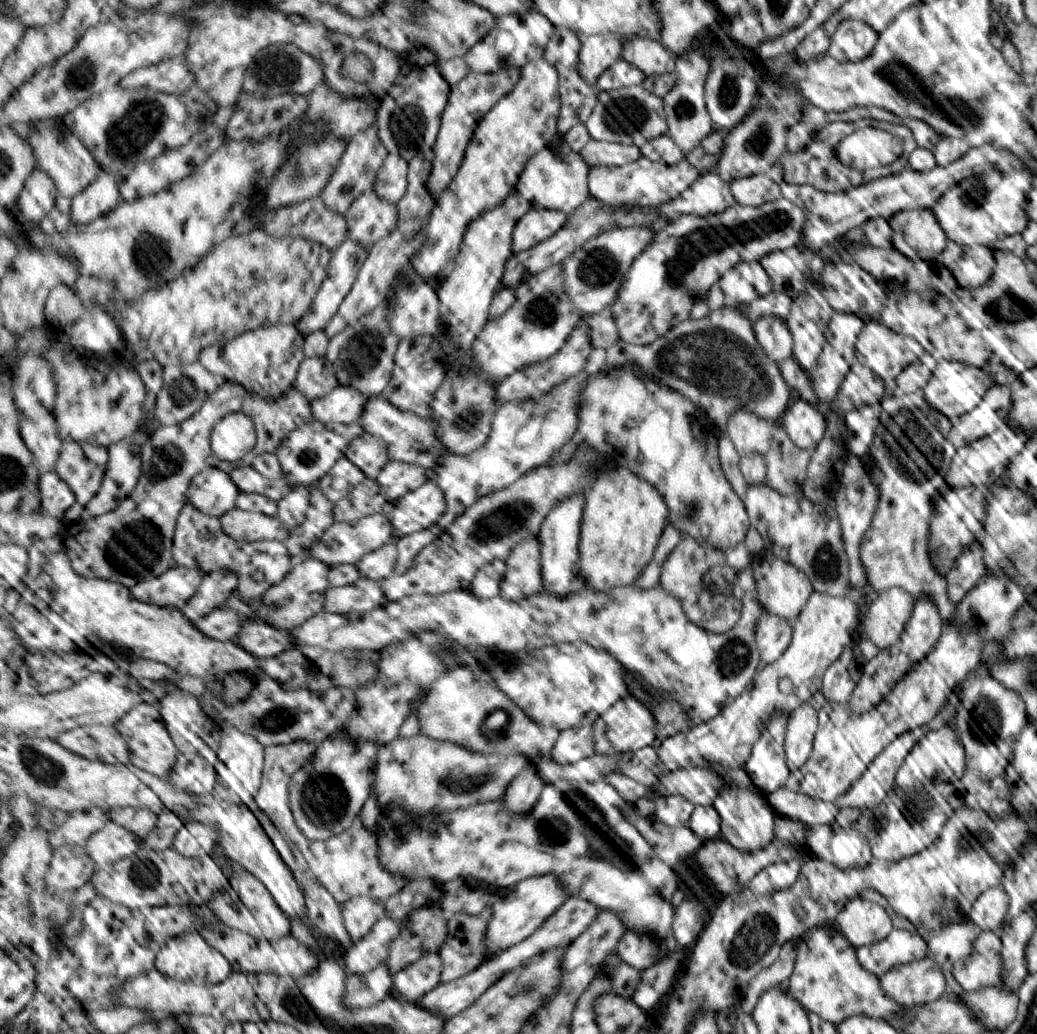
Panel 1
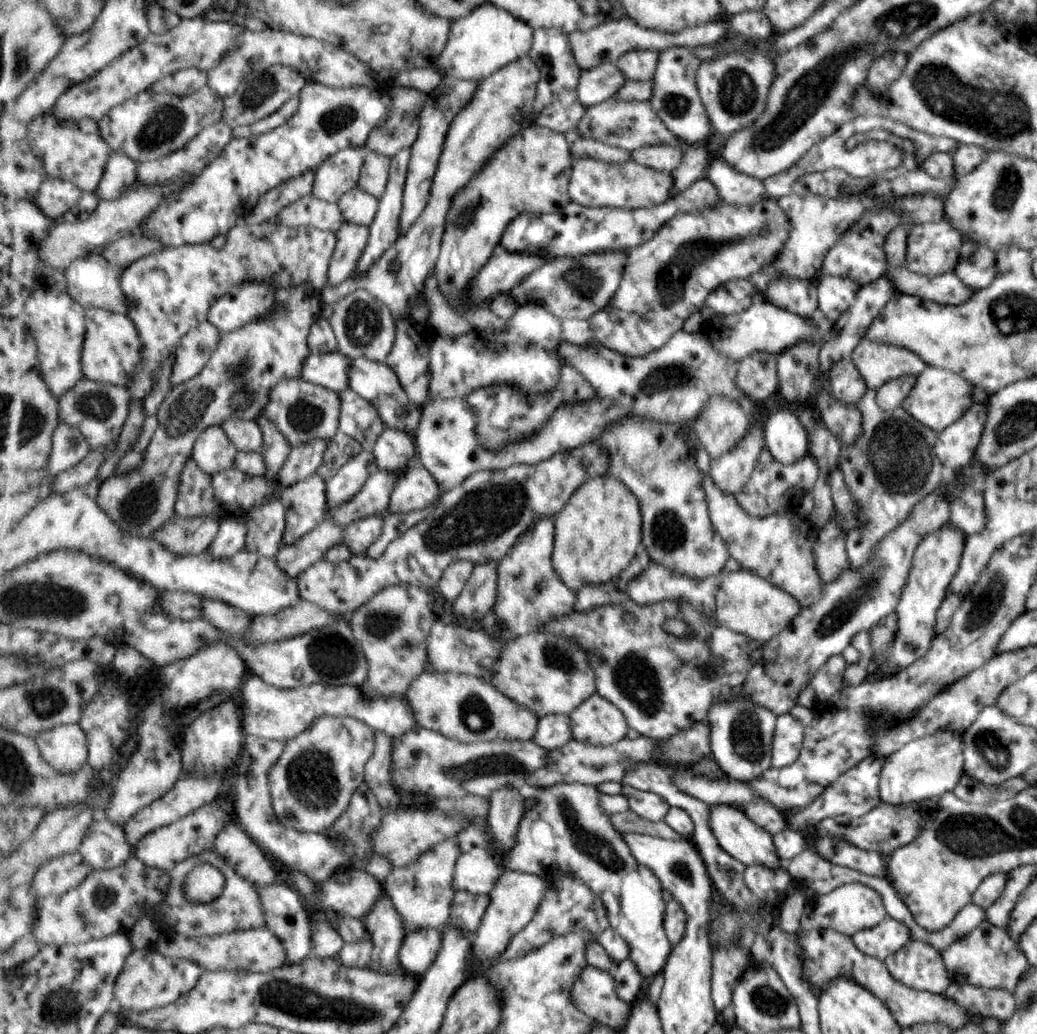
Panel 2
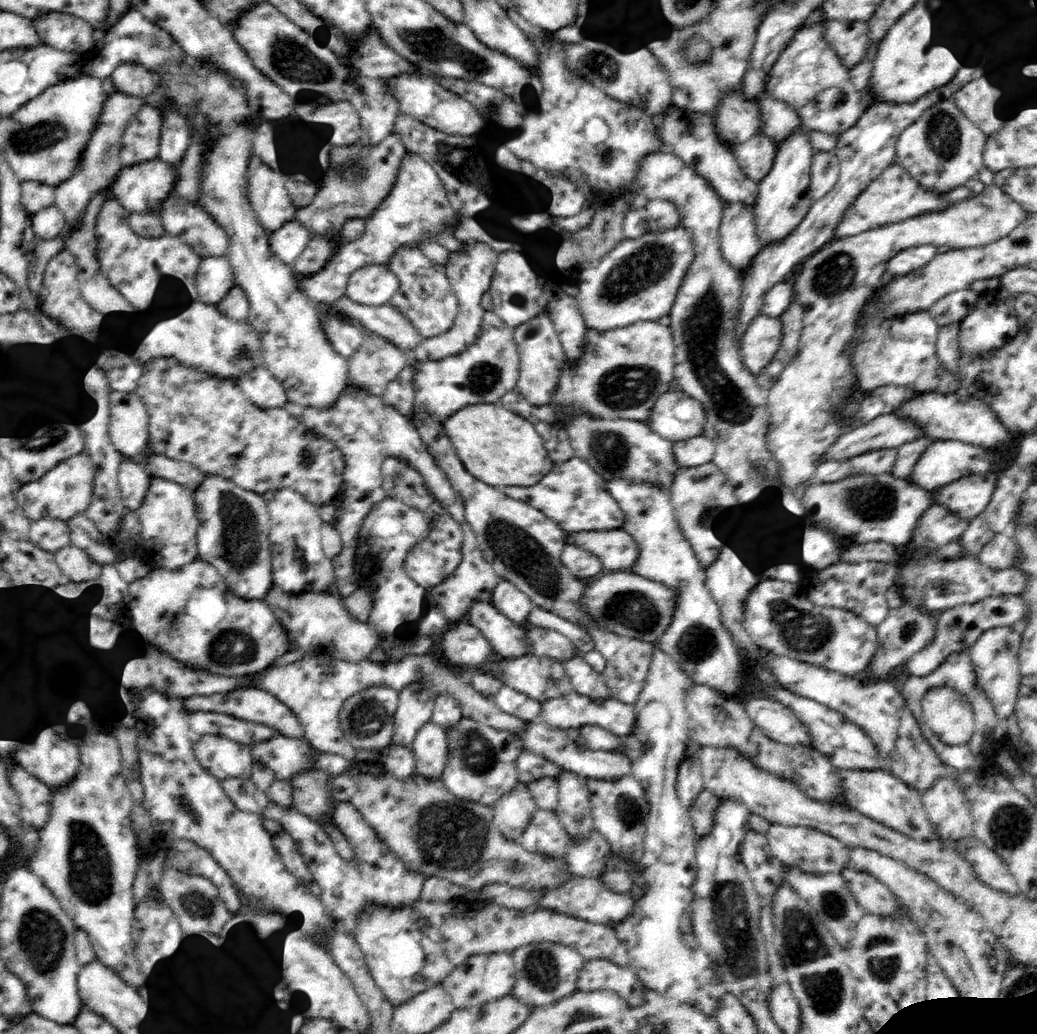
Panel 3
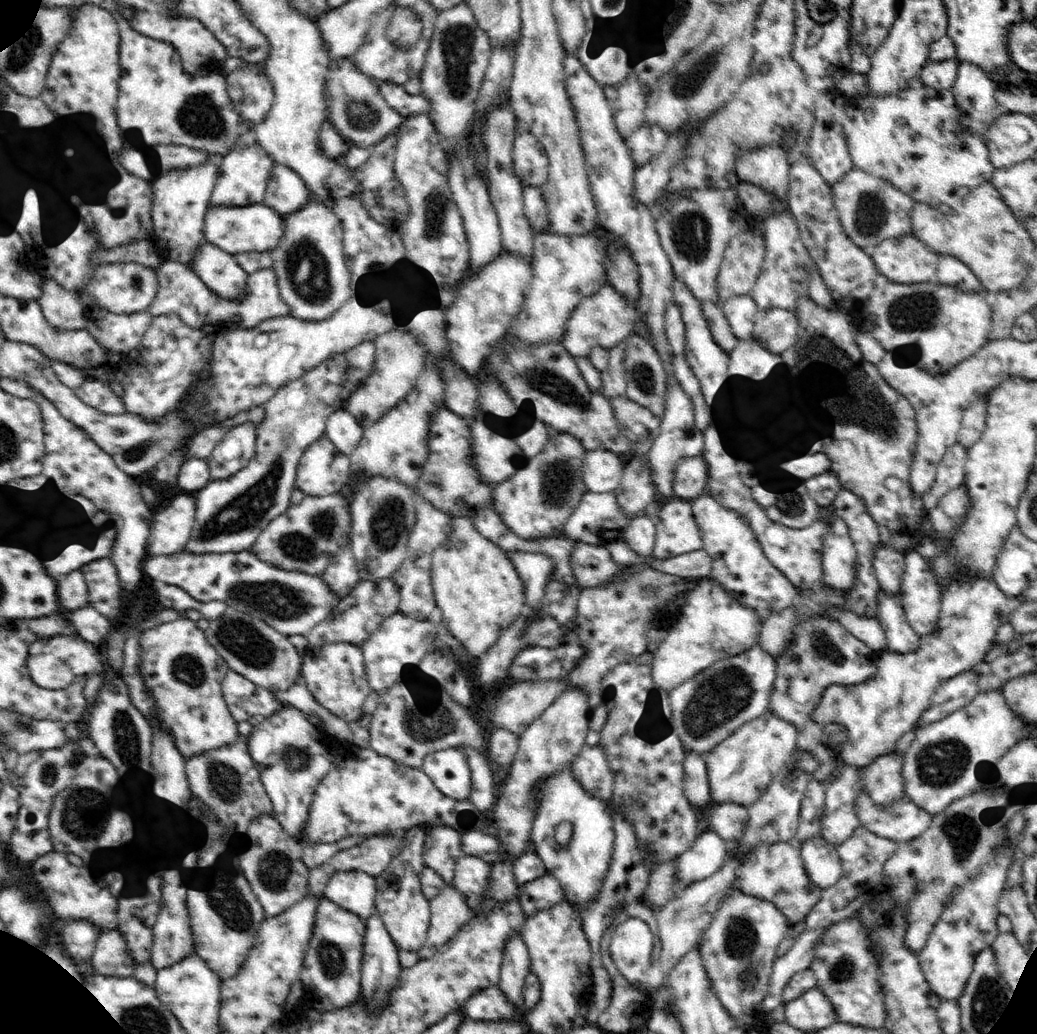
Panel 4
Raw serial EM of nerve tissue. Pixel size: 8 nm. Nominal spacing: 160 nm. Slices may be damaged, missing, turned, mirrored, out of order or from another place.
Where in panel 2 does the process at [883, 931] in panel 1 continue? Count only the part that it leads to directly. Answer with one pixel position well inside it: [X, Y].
[853, 907]

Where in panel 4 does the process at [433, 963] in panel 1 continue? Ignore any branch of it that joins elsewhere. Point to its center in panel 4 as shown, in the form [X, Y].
[242, 176]

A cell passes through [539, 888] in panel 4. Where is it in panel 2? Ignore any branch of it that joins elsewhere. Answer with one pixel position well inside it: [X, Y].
[835, 294]

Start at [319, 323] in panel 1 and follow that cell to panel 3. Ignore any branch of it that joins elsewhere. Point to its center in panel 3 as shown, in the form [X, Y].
[284, 755]

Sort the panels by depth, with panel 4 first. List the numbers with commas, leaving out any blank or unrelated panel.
4, 3, 2, 1

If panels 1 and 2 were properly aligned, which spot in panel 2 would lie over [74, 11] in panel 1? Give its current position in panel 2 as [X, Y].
[98, 28]

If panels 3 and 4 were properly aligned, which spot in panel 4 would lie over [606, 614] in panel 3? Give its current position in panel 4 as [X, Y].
[549, 384]

